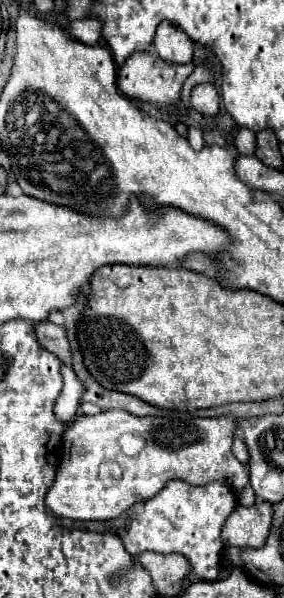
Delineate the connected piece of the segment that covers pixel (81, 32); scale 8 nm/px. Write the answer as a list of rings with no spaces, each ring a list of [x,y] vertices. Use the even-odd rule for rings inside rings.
[[[85,17],[73,21],[69,33],[87,45],[97,45],[97,41],[101,39],[101,21],[97,17]]]

